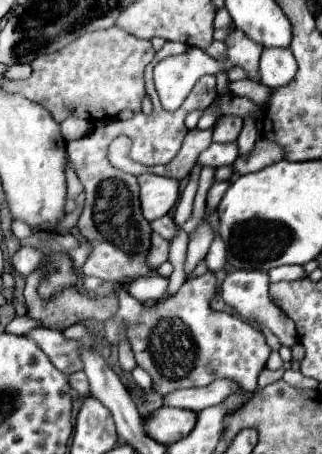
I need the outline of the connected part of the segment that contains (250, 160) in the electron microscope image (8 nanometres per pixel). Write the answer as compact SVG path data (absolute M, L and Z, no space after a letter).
M262 137L262 139L256 139L254 149L248 155L238 155L238 159L234 163L234 171L244 175L250 171L264 169L264 167L268 167L280 159L282 159L280 147L276 147L276 143Z

